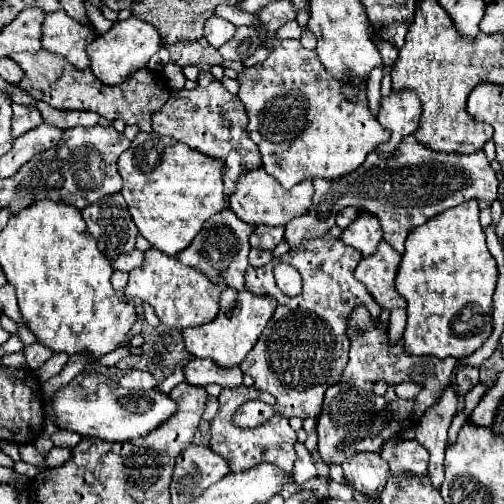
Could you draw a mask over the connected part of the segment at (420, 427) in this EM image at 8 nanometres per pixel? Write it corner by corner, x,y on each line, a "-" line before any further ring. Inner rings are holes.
447,386
441,398
423,414
421,422
415,428
415,440
421,446
425,446
431,456
427,472
435,488
439,488
443,482
443,458
445,458
447,430
455,414
457,414
457,392
453,386

